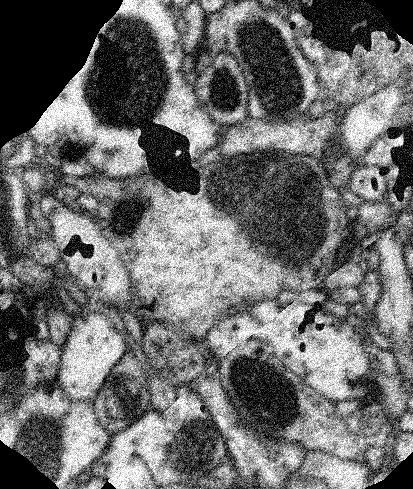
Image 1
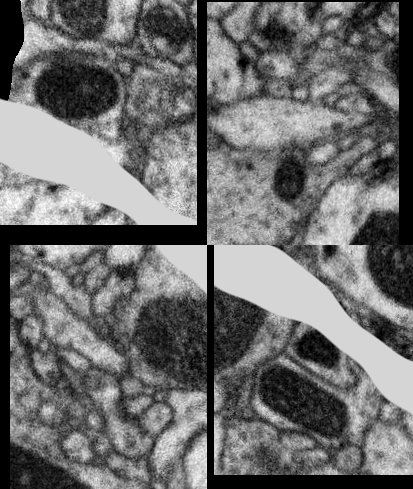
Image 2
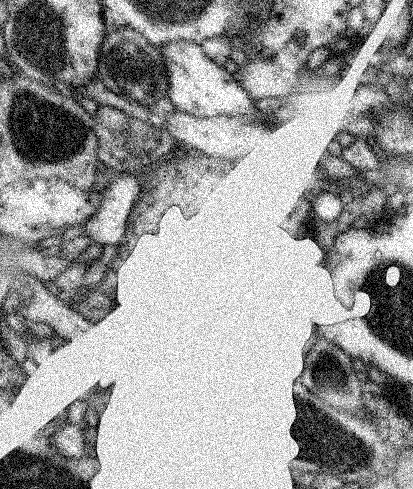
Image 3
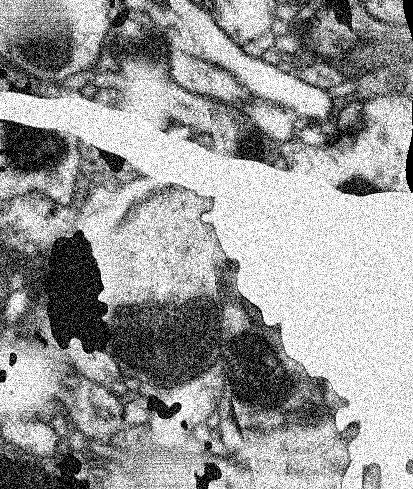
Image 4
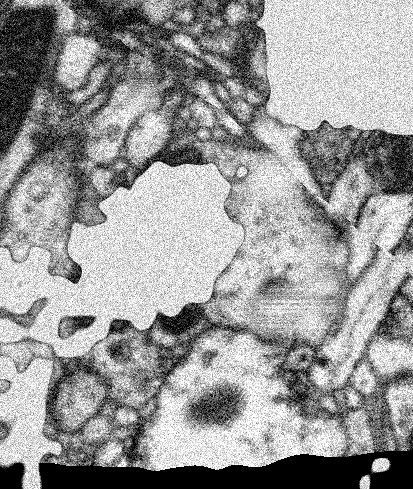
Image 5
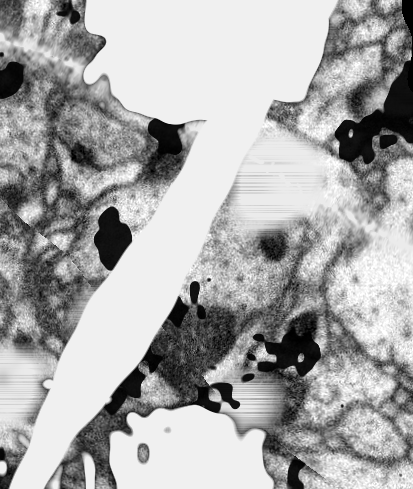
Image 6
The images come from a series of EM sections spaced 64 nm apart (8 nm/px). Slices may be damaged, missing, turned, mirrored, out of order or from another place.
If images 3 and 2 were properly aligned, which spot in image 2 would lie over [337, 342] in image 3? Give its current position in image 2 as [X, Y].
[341, 283]

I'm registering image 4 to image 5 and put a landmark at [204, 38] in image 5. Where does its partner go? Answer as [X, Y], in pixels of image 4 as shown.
[14, 280]

